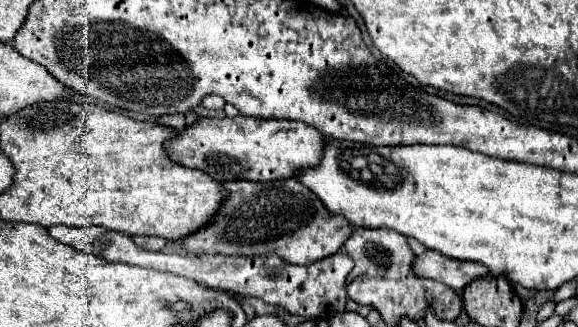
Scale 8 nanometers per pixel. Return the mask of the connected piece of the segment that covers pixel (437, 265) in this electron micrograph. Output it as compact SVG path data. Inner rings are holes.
M424 251L422 255L418 255L412 263L412 269L416 277L440 281L454 291L462 291L472 279L490 273L484 265L470 261L454 261L452 257L442 257L434 251Z

